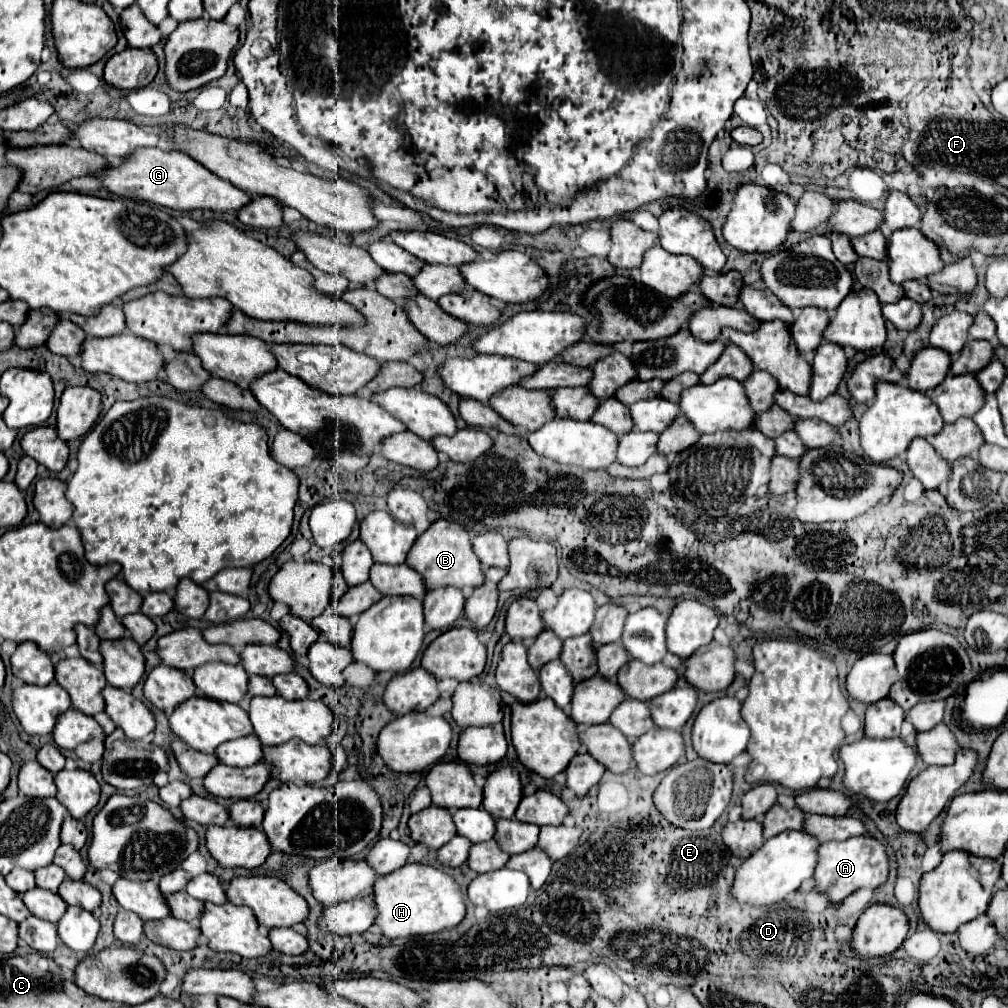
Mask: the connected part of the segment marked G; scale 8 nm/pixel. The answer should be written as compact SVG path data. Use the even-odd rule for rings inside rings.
M140 148L128 156L128 162L104 170L100 176L102 184L124 198L154 202L156 206L172 210L212 210L212 212L238 212L244 208L252 196L238 190L230 182L224 182L212 174L206 166L196 162L182 150L164 152L160 148Z

